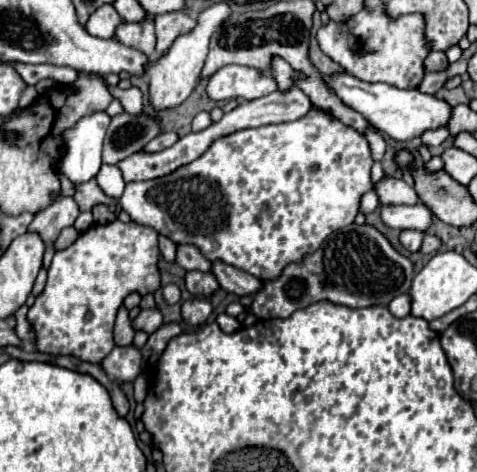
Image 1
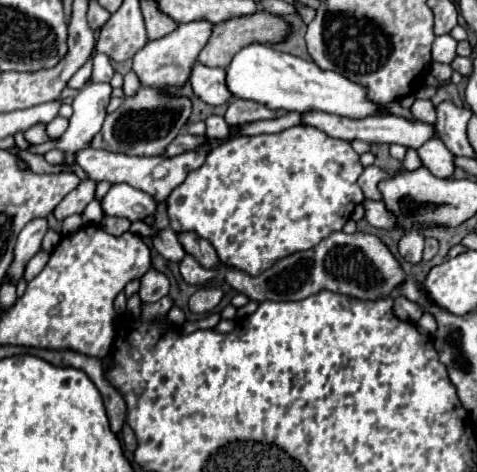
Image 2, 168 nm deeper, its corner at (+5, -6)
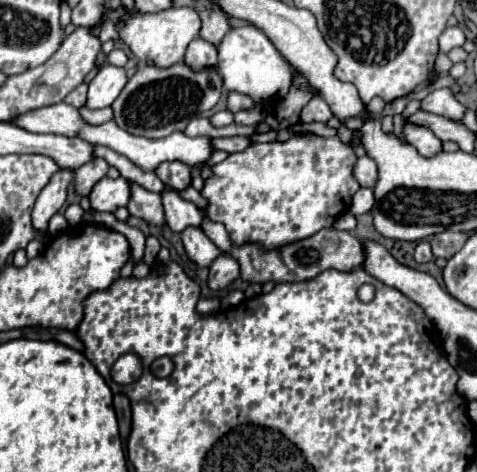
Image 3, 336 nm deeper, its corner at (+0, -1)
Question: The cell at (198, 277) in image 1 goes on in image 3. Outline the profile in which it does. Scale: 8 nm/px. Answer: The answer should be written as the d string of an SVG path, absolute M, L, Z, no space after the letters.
M190 225L180 235L182 235L182 243L186 247L188 257L200 267L208 267L218 255L222 255L222 251L204 235L200 227Z

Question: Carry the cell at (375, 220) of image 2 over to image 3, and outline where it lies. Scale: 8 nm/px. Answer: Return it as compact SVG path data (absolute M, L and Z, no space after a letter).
M358 189L352 197L352 203L350 203L350 211L354 215L362 215L362 213L368 213L372 209L372 203L374 203L374 195L372 195L372 189Z

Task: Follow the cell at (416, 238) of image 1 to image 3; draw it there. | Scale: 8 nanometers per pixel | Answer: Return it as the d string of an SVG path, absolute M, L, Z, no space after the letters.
M420 241L420 243L416 245L414 259L416 259L416 263L428 263L428 261L432 261L432 259L434 259L434 255L432 255L432 251L430 251L430 243L428 243L428 241Z

